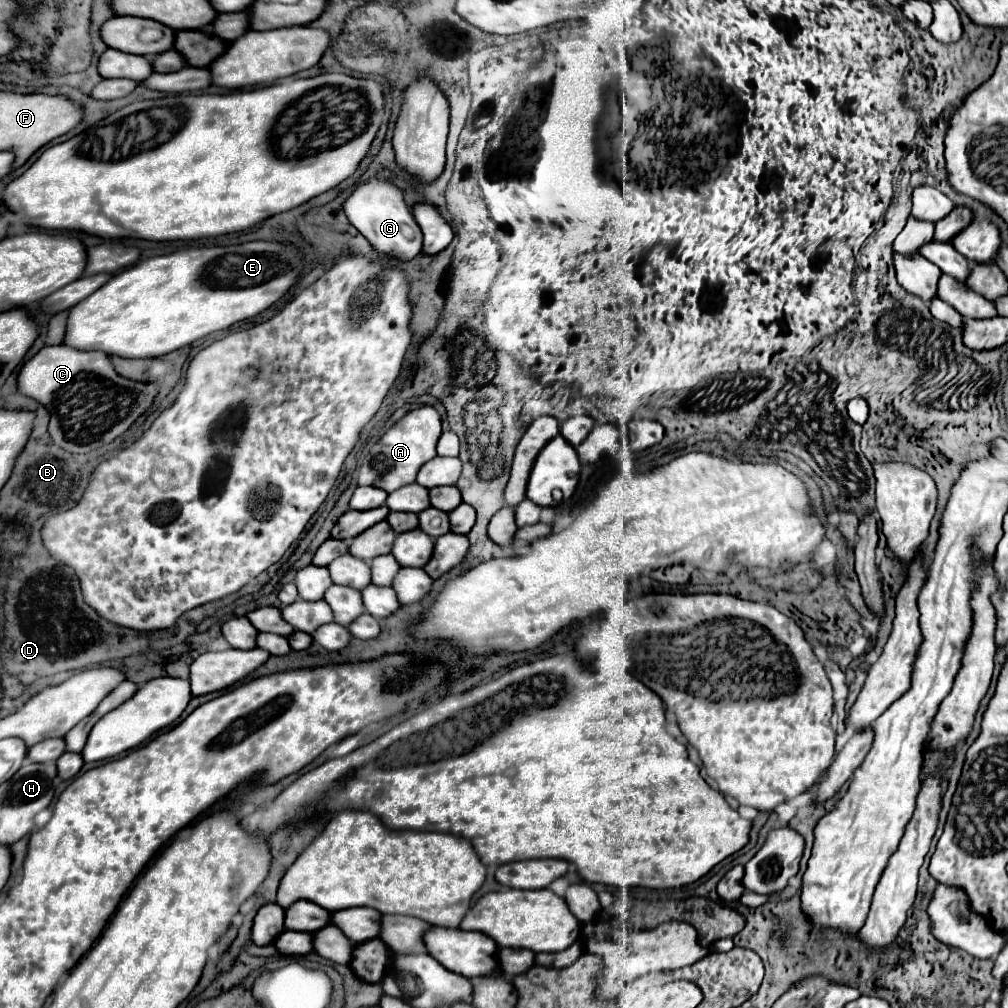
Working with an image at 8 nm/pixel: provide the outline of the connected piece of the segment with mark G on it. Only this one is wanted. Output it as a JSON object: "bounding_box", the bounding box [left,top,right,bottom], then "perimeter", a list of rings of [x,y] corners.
{"bounding_box":[345,181,421,261],"perimeter":[[[367,181],[365,185],[357,187],[353,195],[345,201],[345,213],[349,221],[365,235],[365,239],[383,255],[399,257],[401,261],[409,261],[421,253],[421,227],[413,219],[411,209],[405,205],[401,191],[383,181]]]}

